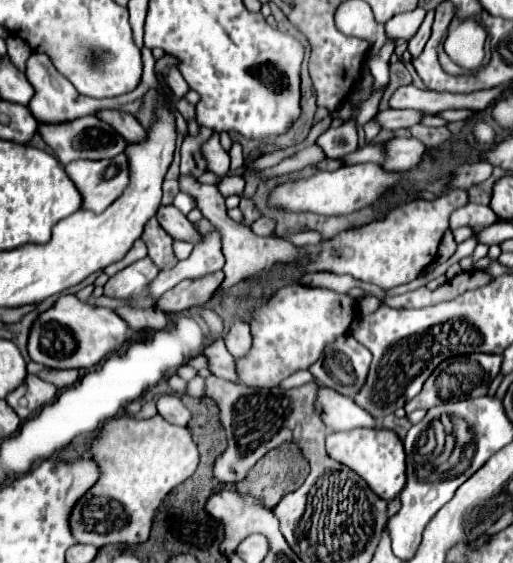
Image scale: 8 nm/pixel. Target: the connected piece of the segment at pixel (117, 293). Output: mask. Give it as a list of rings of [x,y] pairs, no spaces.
[[[144,257],[130,267],[118,271],[104,285],[104,295],[116,299],[132,299],[132,307],[152,307],[152,299],[146,297],[146,285],[158,275],[158,267],[150,257]]]

